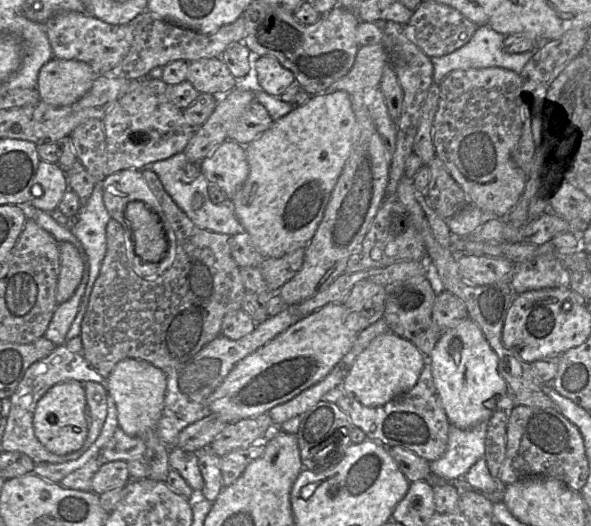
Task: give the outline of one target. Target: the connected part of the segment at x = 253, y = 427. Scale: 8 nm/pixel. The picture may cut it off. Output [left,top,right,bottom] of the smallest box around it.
[209,413,273,458]

